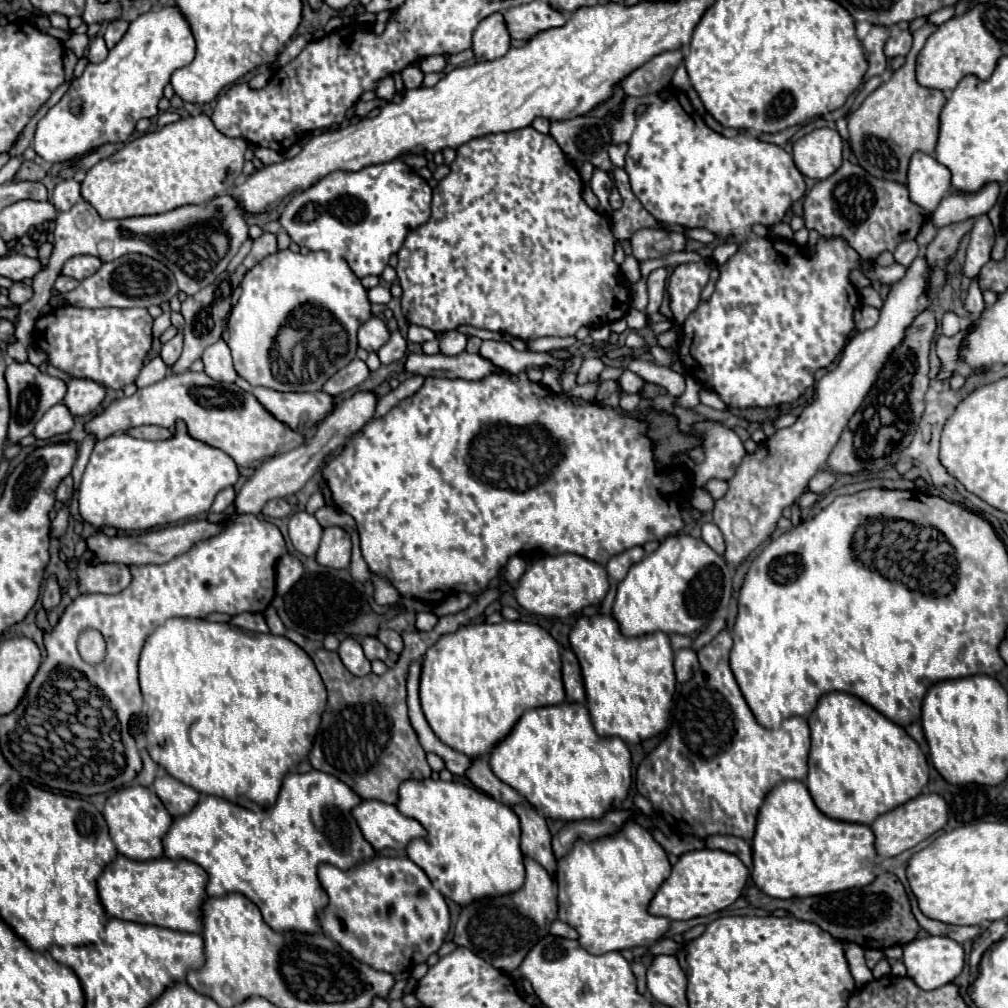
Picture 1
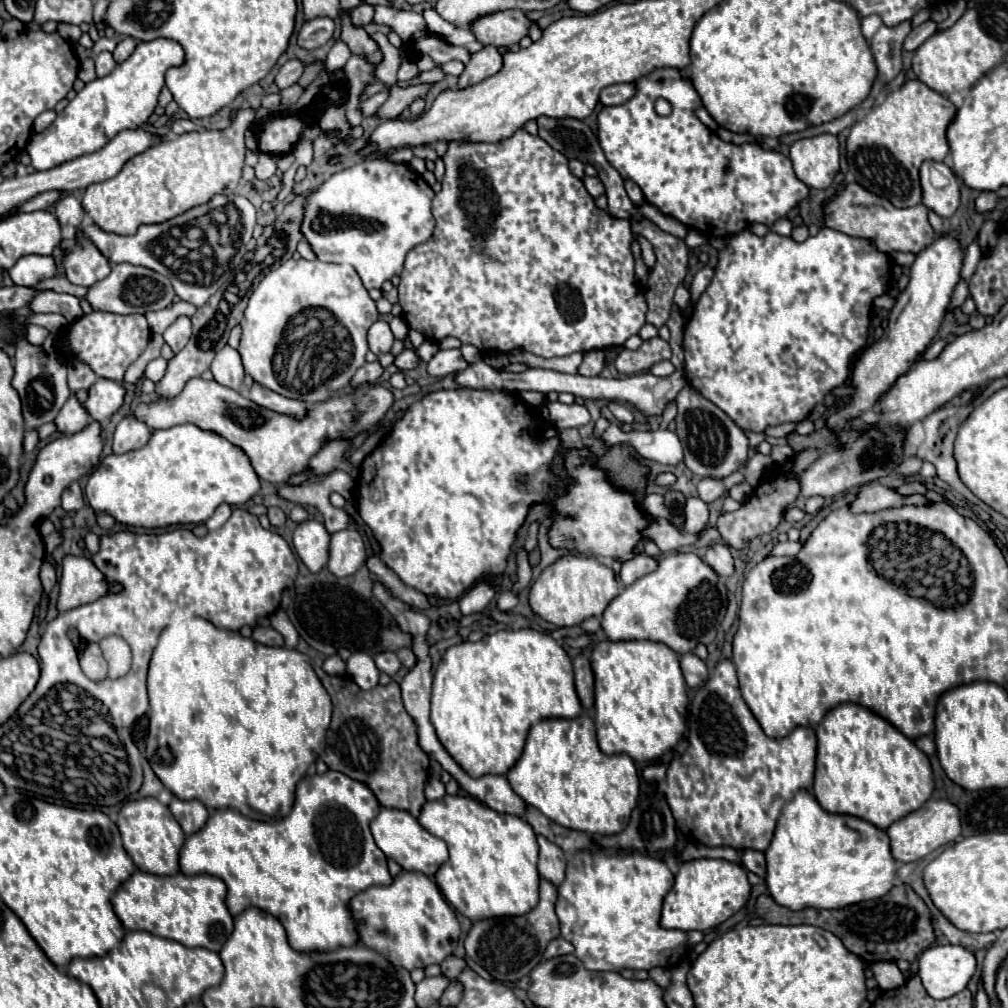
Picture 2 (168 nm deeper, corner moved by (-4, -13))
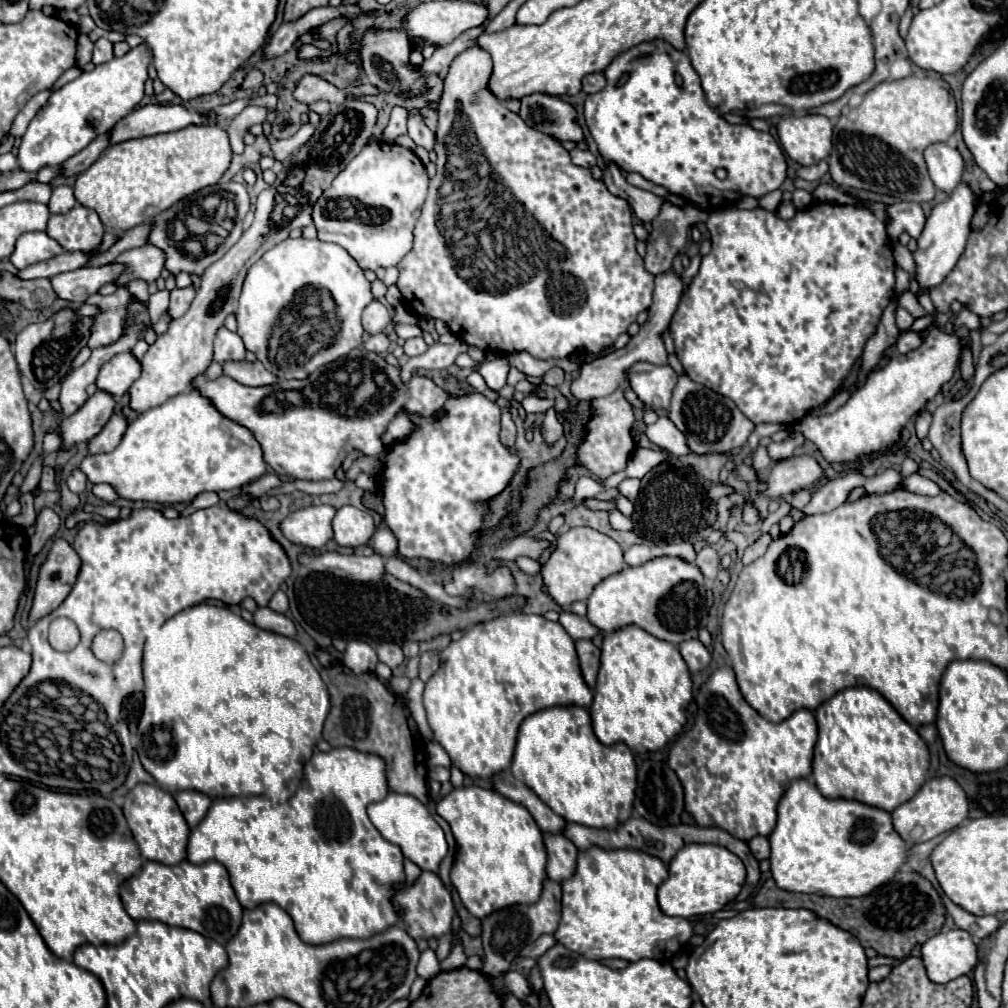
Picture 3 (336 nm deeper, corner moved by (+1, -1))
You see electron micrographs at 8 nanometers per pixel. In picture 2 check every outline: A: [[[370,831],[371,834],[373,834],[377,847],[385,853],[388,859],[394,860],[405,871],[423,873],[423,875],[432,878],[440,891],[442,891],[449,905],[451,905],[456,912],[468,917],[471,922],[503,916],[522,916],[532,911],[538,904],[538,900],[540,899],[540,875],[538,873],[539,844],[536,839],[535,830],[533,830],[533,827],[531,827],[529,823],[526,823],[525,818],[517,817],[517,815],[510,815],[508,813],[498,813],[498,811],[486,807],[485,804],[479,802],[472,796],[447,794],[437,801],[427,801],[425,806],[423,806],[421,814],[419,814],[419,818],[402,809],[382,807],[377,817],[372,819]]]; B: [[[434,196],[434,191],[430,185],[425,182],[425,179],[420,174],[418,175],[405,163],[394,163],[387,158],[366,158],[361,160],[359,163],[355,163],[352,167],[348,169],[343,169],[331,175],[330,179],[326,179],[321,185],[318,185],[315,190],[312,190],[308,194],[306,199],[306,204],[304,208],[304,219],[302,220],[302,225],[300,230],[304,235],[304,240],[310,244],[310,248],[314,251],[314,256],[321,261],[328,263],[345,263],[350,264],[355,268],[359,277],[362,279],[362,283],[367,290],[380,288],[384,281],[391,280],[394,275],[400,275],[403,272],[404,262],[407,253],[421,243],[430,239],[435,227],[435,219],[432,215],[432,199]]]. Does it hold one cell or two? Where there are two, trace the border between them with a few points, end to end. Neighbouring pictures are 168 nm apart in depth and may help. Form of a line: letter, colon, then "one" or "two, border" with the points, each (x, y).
A: two, border (418, 818), (427, 830), (444, 842), (448, 850), (448, 859), (433, 878)
B: one

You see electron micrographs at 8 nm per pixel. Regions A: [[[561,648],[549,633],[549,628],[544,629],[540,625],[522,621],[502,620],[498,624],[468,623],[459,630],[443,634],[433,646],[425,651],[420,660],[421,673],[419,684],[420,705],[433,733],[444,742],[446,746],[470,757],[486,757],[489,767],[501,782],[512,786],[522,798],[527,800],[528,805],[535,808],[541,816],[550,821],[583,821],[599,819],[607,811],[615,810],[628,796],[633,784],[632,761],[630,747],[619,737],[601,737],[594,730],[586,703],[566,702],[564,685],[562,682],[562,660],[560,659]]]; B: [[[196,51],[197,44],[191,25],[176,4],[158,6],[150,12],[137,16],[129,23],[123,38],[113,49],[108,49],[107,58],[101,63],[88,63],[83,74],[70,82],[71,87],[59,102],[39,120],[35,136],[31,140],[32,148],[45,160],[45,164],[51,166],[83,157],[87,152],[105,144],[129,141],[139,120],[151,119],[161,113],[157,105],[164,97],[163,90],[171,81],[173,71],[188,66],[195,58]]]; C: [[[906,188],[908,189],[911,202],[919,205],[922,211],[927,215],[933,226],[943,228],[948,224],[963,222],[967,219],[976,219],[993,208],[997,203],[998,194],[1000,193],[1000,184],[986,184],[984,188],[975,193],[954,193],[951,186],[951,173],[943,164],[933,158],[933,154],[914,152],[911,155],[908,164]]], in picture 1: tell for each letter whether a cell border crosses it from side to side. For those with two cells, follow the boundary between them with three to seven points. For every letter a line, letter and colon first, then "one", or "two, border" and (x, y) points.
A: two, border (565, 701), (528, 708), (490, 750), (487, 757)
B: one
C: two, border (951, 192), (938, 203), (928, 216)

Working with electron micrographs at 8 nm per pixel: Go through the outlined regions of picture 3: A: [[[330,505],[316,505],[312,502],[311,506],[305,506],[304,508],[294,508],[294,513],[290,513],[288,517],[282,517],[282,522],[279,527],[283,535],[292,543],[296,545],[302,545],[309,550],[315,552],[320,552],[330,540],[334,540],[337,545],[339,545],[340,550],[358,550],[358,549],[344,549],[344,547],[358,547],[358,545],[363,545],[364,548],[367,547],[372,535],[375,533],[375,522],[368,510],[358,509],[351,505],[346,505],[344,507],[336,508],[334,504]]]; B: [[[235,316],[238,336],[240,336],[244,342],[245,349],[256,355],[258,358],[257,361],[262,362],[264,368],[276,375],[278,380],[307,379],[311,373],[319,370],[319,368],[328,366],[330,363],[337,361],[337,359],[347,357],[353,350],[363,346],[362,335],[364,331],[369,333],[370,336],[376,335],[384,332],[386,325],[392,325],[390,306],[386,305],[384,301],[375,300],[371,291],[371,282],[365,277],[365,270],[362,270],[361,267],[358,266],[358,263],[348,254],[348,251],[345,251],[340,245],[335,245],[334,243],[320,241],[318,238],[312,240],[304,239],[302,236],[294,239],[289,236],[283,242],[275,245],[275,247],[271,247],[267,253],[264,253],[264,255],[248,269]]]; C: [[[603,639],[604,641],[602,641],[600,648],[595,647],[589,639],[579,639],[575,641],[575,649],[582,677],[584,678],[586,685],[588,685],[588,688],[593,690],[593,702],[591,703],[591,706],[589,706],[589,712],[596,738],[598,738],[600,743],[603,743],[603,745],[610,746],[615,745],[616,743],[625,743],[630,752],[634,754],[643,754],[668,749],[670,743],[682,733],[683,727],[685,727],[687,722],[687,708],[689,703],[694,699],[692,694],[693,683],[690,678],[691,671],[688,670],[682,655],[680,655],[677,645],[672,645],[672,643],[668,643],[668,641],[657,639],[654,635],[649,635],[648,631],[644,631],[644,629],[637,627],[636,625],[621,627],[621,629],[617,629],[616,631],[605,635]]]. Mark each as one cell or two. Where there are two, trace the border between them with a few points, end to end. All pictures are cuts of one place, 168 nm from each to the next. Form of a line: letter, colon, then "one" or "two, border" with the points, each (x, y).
A: two, border (337, 508), (330, 523), (333, 539)
B: two, border (374, 300), (361, 312), (360, 322), (364, 330)
C: two, border (600, 648), (599, 666), (593, 689)

